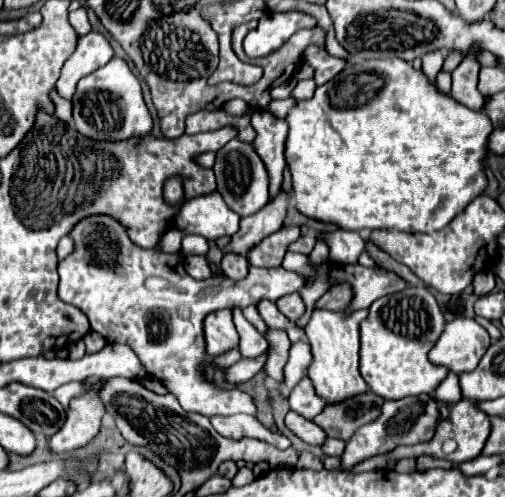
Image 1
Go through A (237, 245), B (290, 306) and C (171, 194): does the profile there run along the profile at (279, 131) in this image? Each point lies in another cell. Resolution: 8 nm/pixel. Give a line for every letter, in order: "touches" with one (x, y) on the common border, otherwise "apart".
A: touches (276, 196)
B: apart
C: apart

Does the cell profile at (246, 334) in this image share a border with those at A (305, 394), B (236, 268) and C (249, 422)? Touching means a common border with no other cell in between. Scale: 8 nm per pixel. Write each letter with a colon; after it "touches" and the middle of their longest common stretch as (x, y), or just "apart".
A: apart
B: apart
C: apart

